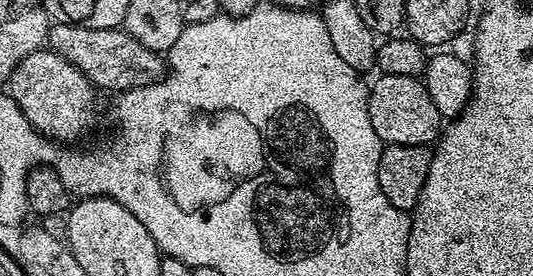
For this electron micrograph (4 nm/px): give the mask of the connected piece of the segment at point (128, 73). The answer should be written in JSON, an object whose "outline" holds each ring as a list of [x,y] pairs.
{"outline":[[[53,22],[49,28],[48,49],[54,50],[67,64],[71,64],[87,76],[87,80],[98,91],[120,92],[136,86],[146,86],[156,82],[167,69],[167,62],[158,51],[143,48],[123,28],[87,28],[73,22]]]}

